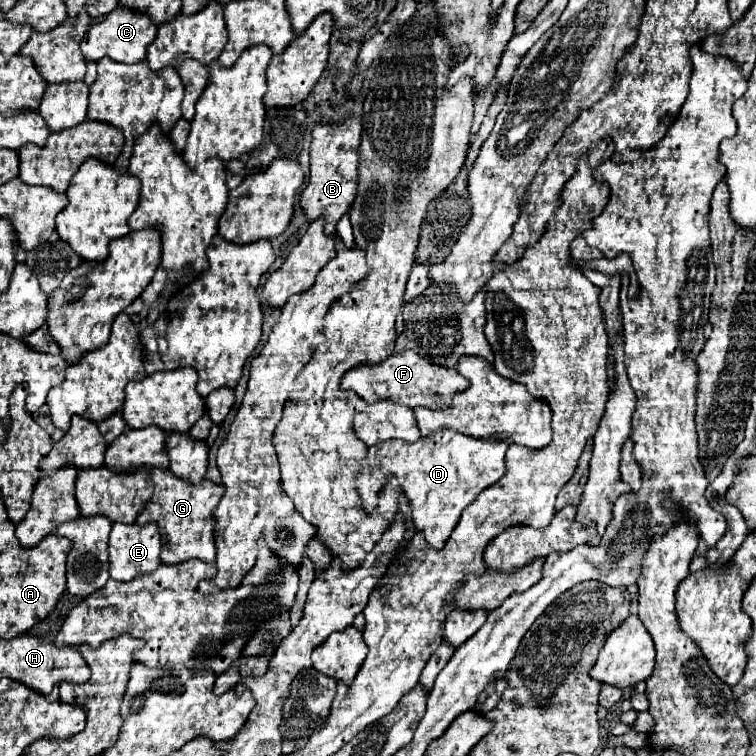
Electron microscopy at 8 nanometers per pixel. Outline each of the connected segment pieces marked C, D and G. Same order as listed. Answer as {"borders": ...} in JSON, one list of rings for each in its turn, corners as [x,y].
{"borders":[[[[119,5],[111,13],[93,21],[93,25],[87,31],[87,37],[81,41],[81,51],[87,61],[99,61],[101,57],[107,55],[119,63],[135,63],[145,59],[147,45],[155,39],[155,33],[157,33],[157,25],[151,21],[147,13],[139,13]]],[[[439,429],[415,443],[387,439],[367,449],[367,457],[359,461],[355,485],[361,499],[373,503],[385,479],[397,477],[399,487],[409,499],[415,529],[425,531],[427,543],[441,549],[457,525],[461,511],[473,503],[483,489],[495,485],[505,475],[507,447],[509,443],[505,439],[477,439],[453,429]]],[[[151,469],[153,479],[153,495],[137,515],[139,523],[157,521],[159,533],[161,533],[161,561],[163,563],[181,563],[189,559],[201,559],[205,563],[215,561],[215,519],[213,511],[219,503],[219,499],[225,493],[223,485],[217,485],[209,479],[203,479],[201,483],[193,485],[185,479],[175,477],[169,469]]]]}

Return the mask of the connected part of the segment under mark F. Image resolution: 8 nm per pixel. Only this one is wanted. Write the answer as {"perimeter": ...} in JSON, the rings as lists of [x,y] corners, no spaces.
{"perimeter":[[[407,349],[403,353],[393,353],[391,357],[387,357],[381,363],[375,363],[375,365],[369,365],[369,363],[357,365],[357,367],[349,369],[341,381],[343,389],[355,391],[367,403],[391,399],[391,401],[407,405],[407,407],[427,405],[429,409],[435,409],[435,401],[443,401],[443,399],[451,397],[451,393],[463,391],[467,385],[469,385],[469,381],[463,379],[459,371],[455,371],[451,367],[435,365],[435,363],[427,361],[425,357],[421,357],[413,351],[407,351]]]}

